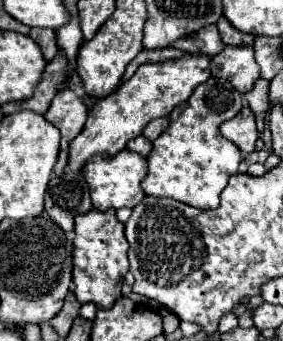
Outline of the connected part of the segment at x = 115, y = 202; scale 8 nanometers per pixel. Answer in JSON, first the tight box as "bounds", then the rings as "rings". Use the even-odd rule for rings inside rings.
{"bounds":[86,135,152,211],"rings":[[[144,135],[132,139],[124,151],[120,151],[118,155],[114,155],[114,159],[106,159],[106,157],[98,157],[94,159],[94,163],[90,163],[90,167],[86,167],[86,183],[88,183],[88,189],[90,189],[90,197],[92,197],[92,205],[98,209],[98,211],[108,211],[108,209],[122,209],[122,207],[128,207],[128,209],[134,209],[144,197],[146,193],[142,191],[140,183],[142,179],[146,177],[146,171],[148,171],[148,163],[146,163],[146,157],[142,155],[148,155],[152,151],[152,141],[146,139]]]}

